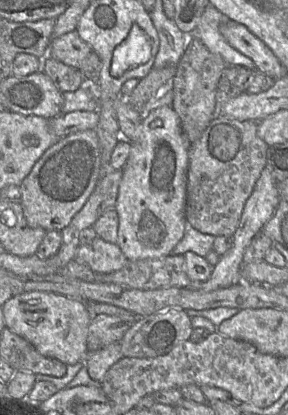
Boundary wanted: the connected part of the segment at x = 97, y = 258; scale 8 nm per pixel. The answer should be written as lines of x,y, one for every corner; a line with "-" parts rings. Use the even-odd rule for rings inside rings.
96,237
90,244
80,245
74,260
87,265
96,274
106,274
122,269
128,259
114,243

